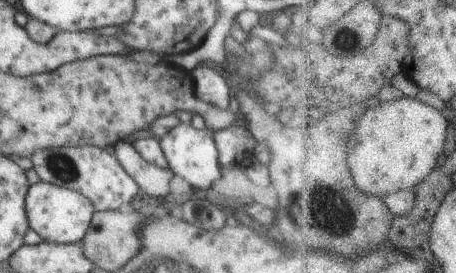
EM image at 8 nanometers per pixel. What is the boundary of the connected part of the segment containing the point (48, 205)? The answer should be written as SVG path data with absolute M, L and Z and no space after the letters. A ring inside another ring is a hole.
M43 181L30 185L25 204L29 229L37 232L43 241L62 245L80 242L96 211L91 201L76 190Z

